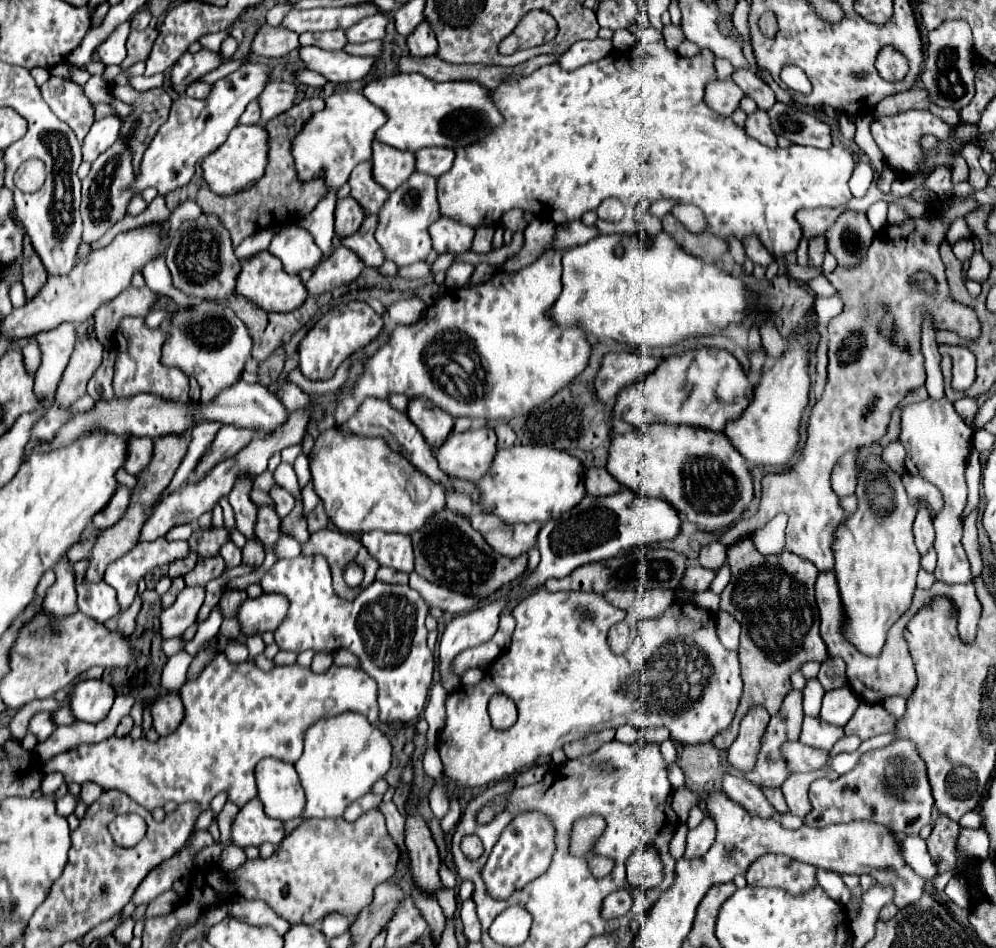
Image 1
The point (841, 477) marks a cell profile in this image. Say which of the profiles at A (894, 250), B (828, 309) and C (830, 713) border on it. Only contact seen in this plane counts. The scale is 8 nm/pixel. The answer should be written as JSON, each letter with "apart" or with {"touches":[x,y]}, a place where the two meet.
{"A":{"touches":[831,472]},"B":"apart","C":"apart"}

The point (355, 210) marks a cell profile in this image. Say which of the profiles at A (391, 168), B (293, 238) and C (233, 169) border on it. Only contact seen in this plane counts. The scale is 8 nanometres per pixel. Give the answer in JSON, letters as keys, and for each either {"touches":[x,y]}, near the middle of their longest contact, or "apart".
{"A":"apart","B":"apart","C":"apart"}

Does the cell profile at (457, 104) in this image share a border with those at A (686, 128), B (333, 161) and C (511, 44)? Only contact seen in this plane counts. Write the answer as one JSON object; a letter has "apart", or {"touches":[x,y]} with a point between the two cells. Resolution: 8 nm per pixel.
{"A":{"touches":[492,131]},"B":{"touches":[380,108]},"C":"apart"}

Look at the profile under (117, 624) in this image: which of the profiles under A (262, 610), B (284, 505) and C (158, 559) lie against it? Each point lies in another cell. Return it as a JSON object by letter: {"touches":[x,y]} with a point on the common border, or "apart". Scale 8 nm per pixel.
{"A":"apart","B":"apart","C":{"touches":[130,605]}}

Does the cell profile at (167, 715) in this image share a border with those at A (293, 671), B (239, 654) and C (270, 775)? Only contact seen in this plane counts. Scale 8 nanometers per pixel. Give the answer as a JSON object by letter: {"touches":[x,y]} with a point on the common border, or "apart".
{"A":{"touches":[183,718]},"B":"apart","C":"apart"}

